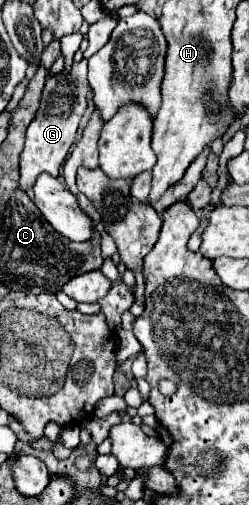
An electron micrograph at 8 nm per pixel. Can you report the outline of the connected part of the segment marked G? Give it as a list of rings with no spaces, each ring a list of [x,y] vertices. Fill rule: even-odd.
[[[82,59],[80,63],[72,67],[70,75],[60,73],[60,75],[46,79],[40,109],[28,127],[26,145],[20,155],[20,179],[18,179],[20,191],[28,193],[40,173],[50,173],[52,177],[58,177],[58,171],[76,141],[76,129],[86,109],[86,93],[90,89],[88,79],[86,79],[86,73],[88,73],[86,67],[88,67],[88,61]]]

